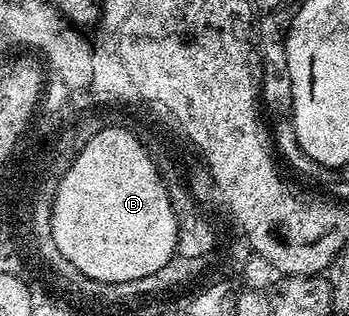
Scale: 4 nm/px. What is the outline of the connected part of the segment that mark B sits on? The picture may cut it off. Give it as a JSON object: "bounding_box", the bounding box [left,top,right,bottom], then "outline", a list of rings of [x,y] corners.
{"bounding_box":[51,126,178,283],"outline":[[[115,126],[100,127],[101,136],[90,143],[90,148],[78,148],[74,163],[74,172],[69,172],[66,181],[60,182],[60,192],[54,196],[54,207],[51,210],[51,236],[54,246],[59,248],[60,254],[71,263],[74,270],[80,271],[89,279],[99,280],[104,283],[126,283],[133,279],[143,278],[152,271],[160,269],[163,258],[170,260],[178,250],[178,227],[176,214],[172,210],[172,202],[166,193],[166,184],[156,166],[148,166],[150,156],[144,146],[138,141],[137,135],[131,129]]]}

